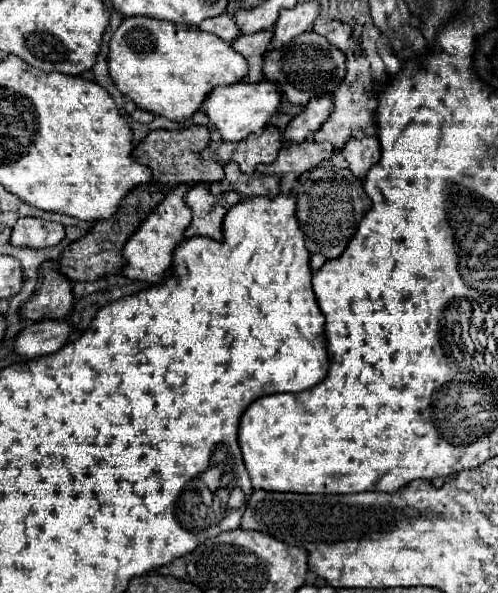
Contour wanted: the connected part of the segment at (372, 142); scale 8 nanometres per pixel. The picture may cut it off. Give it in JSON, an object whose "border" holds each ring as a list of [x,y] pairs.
{"border":[[[357,137],[357,139],[349,139],[347,145],[343,147],[343,157],[347,159],[349,163],[349,169],[365,179],[367,171],[379,161],[381,157],[381,145],[379,145],[379,139],[377,137]]]}

